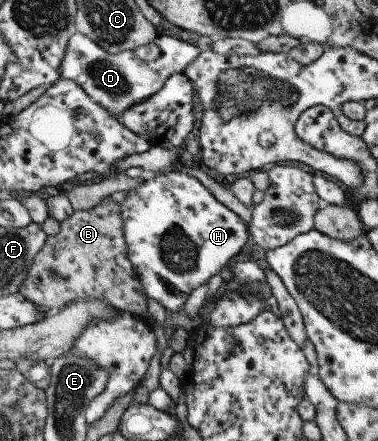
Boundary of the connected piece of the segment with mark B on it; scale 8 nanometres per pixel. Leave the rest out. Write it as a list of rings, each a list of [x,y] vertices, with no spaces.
[[[109,196],[89,210],[74,211],[66,219],[67,230],[48,236],[17,293],[45,316],[74,301],[100,299],[134,317],[150,319],[146,314],[148,297],[127,256],[120,204]]]

